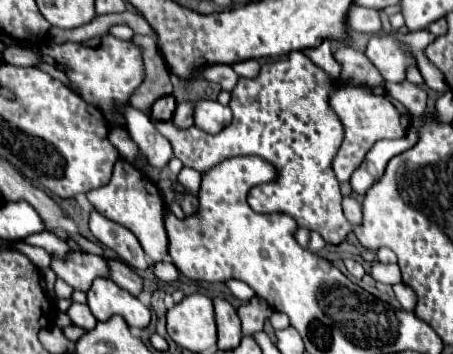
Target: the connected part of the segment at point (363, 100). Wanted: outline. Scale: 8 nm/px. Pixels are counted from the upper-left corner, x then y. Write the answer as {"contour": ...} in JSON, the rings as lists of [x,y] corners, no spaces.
{"contour":[[[343,82],[343,84],[337,84],[337,88],[333,90],[329,98],[329,106],[335,110],[335,114],[339,116],[345,128],[343,144],[333,160],[333,170],[339,182],[347,182],[351,178],[353,170],[361,164],[361,160],[365,158],[365,154],[371,150],[371,146],[377,140],[383,140],[383,138],[391,140],[391,138],[405,136],[411,122],[409,110],[405,110],[401,102],[385,92],[385,88],[371,88],[371,86],[357,86],[351,82]]]}

